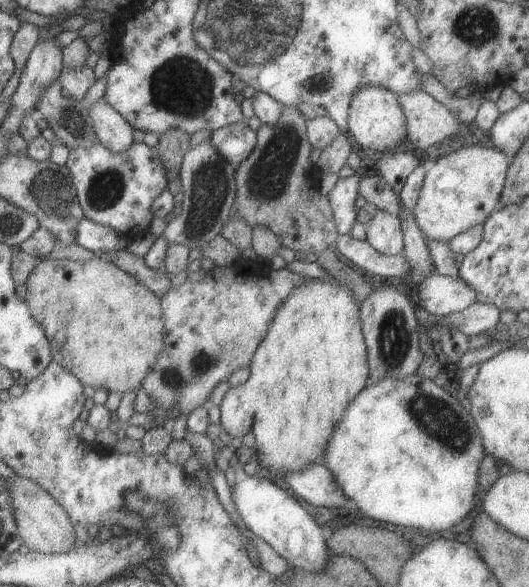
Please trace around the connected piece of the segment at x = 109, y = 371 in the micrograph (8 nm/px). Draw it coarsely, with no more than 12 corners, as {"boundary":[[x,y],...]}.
{"boundary":[[110,259],[25,281],[51,361],[136,391],[163,348],[160,296]]}

